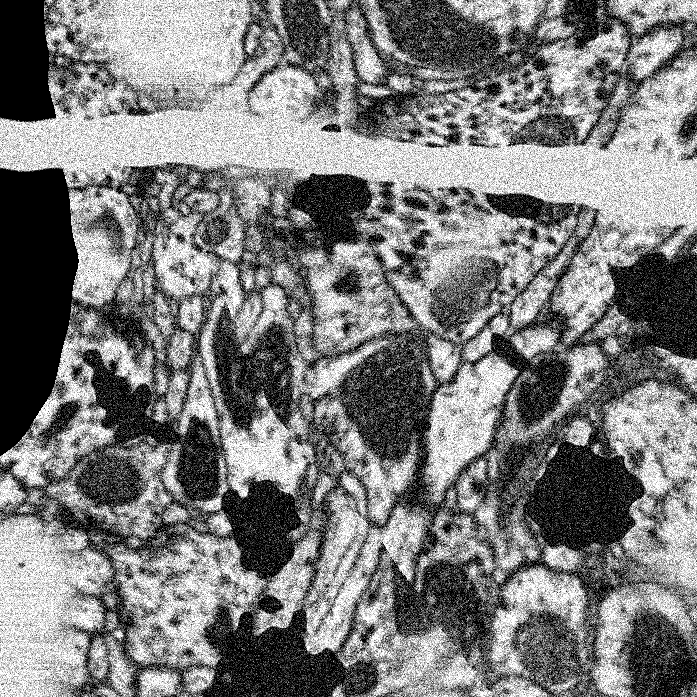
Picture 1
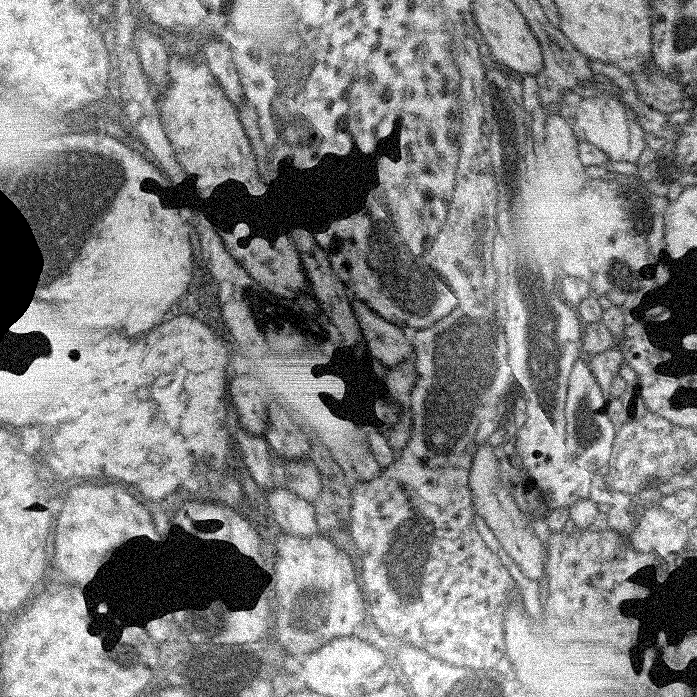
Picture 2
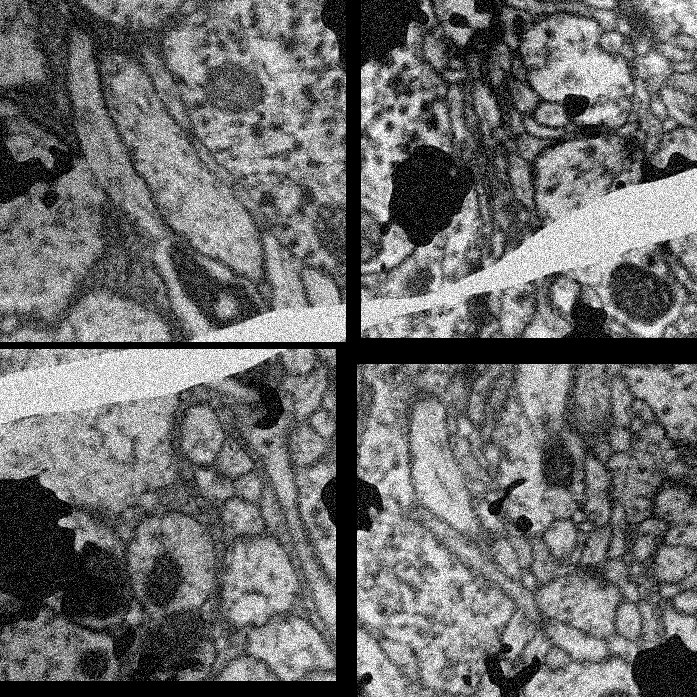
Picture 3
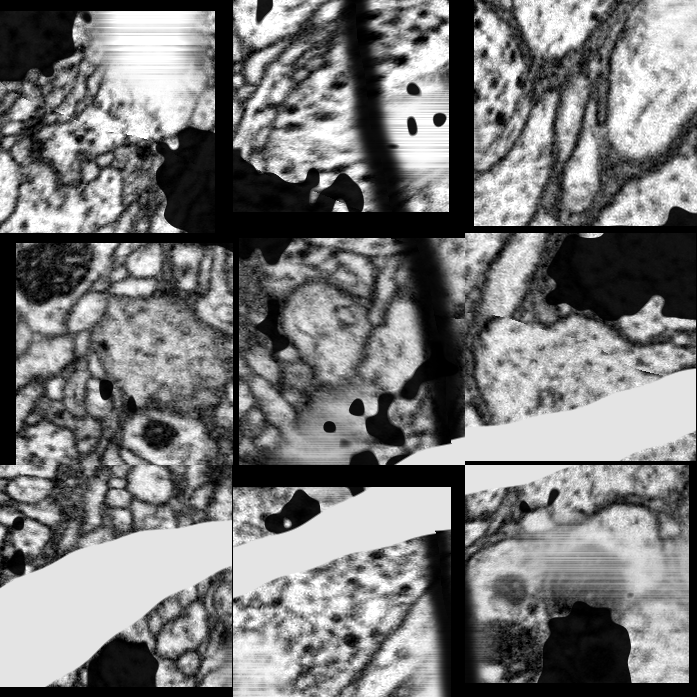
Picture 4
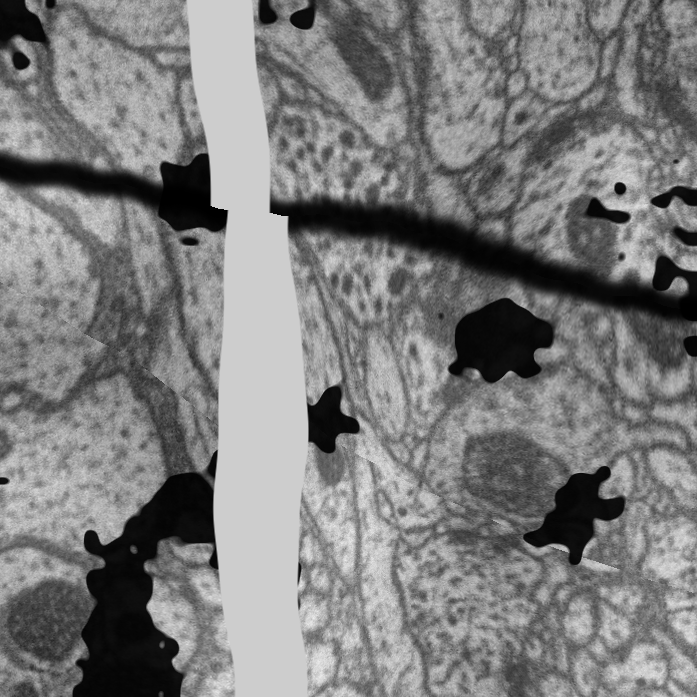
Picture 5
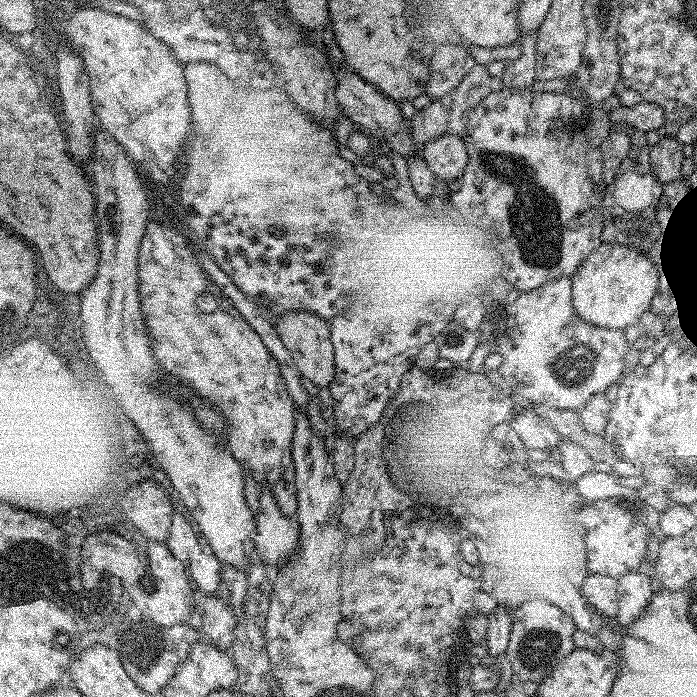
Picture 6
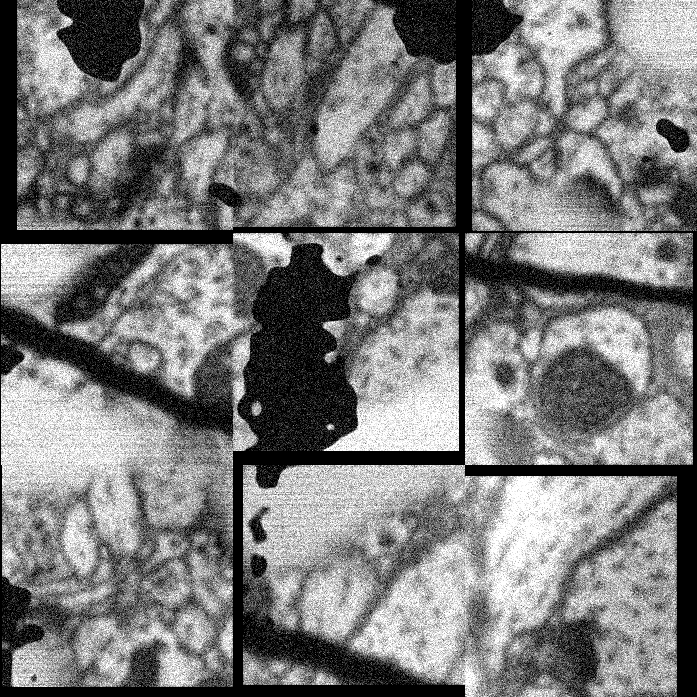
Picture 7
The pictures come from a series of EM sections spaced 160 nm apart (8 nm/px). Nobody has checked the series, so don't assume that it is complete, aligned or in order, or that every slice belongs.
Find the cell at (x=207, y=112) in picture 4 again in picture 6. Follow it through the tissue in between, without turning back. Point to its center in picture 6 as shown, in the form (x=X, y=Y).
(x=453, y=112)

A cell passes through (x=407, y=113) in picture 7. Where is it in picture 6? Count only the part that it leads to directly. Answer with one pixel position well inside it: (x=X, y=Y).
(x=183, y=546)

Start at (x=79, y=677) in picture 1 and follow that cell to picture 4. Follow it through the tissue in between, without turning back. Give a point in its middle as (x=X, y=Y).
(x=28, y=536)

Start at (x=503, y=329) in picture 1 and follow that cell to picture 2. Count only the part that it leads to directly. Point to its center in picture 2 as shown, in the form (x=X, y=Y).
(x=388, y=342)

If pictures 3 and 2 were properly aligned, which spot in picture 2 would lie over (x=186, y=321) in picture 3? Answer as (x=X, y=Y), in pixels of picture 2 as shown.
(x=243, y=348)

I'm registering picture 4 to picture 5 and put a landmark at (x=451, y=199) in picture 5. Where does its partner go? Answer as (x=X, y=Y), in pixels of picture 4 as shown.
(x=273, y=59)

